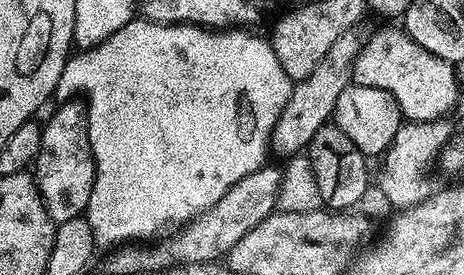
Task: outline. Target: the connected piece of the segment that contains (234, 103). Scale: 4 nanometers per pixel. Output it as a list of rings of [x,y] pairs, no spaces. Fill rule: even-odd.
[[[133,18],[126,22],[124,26],[110,37],[106,38],[100,45],[93,48],[85,48],[77,51],[75,54],[69,55],[67,62],[64,64],[62,74],[58,78],[58,86],[56,87],[54,96],[57,101],[63,102],[69,98],[75,97],[77,94],[84,94],[80,92],[88,92],[86,95],[86,103],[88,105],[88,137],[90,138],[90,146],[94,154],[94,162],[96,163],[96,181],[94,182],[94,190],[90,194],[90,202],[88,203],[88,210],[86,213],[87,220],[92,227],[93,235],[96,238],[96,243],[101,249],[111,249],[113,246],[124,246],[129,242],[138,242],[142,236],[152,236],[159,228],[167,226],[171,220],[180,220],[176,222],[187,222],[193,216],[198,216],[205,212],[210,206],[214,206],[218,202],[218,198],[222,198],[222,194],[226,194],[226,190],[230,190],[230,186],[234,186],[234,182],[238,182],[242,178],[246,178],[246,174],[254,174],[254,170],[265,167],[266,161],[270,156],[270,141],[272,138],[272,128],[278,122],[278,118],[282,114],[282,110],[286,106],[286,102],[290,98],[294,81],[288,77],[286,70],[282,70],[282,65],[275,57],[275,51],[272,49],[271,43],[267,39],[264,40],[260,36],[255,36],[252,32],[240,32],[244,30],[213,30],[205,28],[199,24],[159,24],[157,20],[150,20],[147,18]]]

